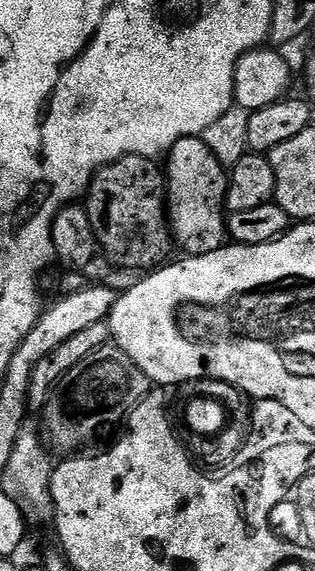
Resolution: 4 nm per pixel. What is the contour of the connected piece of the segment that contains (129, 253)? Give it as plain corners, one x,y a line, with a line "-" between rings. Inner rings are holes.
124,156
101,168
88,186
86,207
99,251
120,268
155,270
169,259
168,251
174,248
166,215
166,176
156,164
146,156

